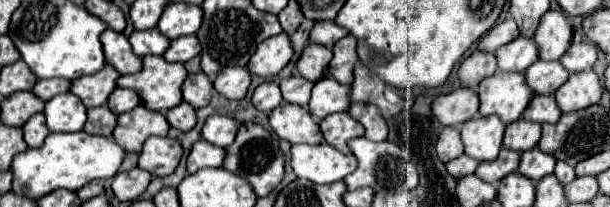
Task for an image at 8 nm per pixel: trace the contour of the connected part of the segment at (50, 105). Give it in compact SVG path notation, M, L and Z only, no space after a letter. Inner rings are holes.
M64 92L46 102L44 116L50 132L78 132L86 124L86 106L76 94Z

